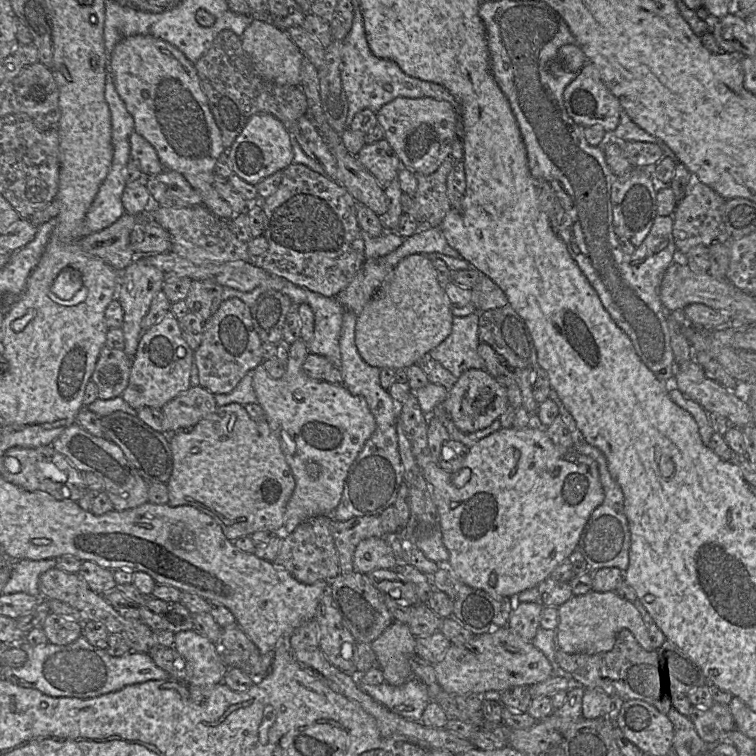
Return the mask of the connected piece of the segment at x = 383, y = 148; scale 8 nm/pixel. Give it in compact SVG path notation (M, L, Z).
M385 138L375 143L365 144L356 157L382 187L397 178L402 166Z

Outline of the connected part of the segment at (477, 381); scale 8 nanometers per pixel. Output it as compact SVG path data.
M468 369L458 377L442 403L456 427L472 433L490 426L508 406L506 390L486 370Z

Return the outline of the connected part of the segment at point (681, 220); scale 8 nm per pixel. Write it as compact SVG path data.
M690 174L685 195L676 204L672 214L672 233L678 257L684 257L694 246L709 247L713 243L728 244L731 241L722 220L724 202L719 194L701 183L695 174Z

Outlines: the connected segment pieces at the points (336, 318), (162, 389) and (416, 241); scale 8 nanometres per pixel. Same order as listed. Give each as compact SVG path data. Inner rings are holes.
M270 275L258 287L249 292L242 292L227 286L223 287L222 300L224 301L229 298L237 297L251 308L259 295L270 289L277 290L287 295L295 307L302 303L310 305L314 313L314 333L312 340L309 343L306 343L308 344L309 352L325 356L335 367L340 369L342 365L340 336L343 314L346 309L341 305L336 297L327 297L305 287L295 285L283 277Z
M169 310L163 318L142 333L133 357L129 382L121 397L135 410L148 406L161 409L190 385L194 350L186 343L179 320Z
M420 227L414 234L405 238L396 250L383 258L389 265L394 267L409 255L429 254L432 252L462 258L459 252L448 244L440 227Z

